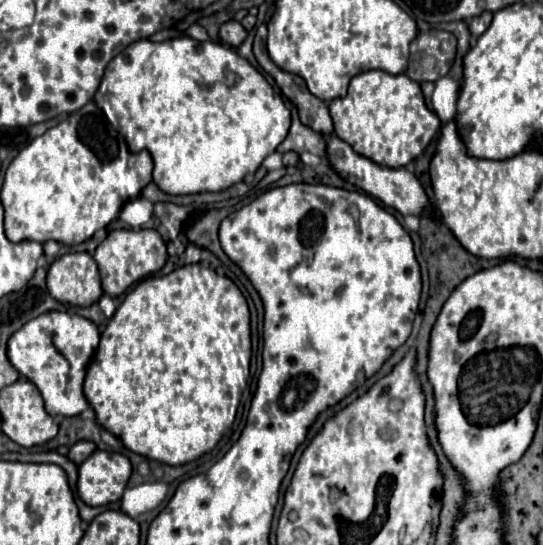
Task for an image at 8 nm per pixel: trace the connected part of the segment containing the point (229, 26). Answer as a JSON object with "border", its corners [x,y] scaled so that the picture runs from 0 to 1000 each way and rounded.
{"border":[[[435,37],[413,40],[405,48],[405,73],[420,84],[442,84],[453,73],[453,55]]]}

